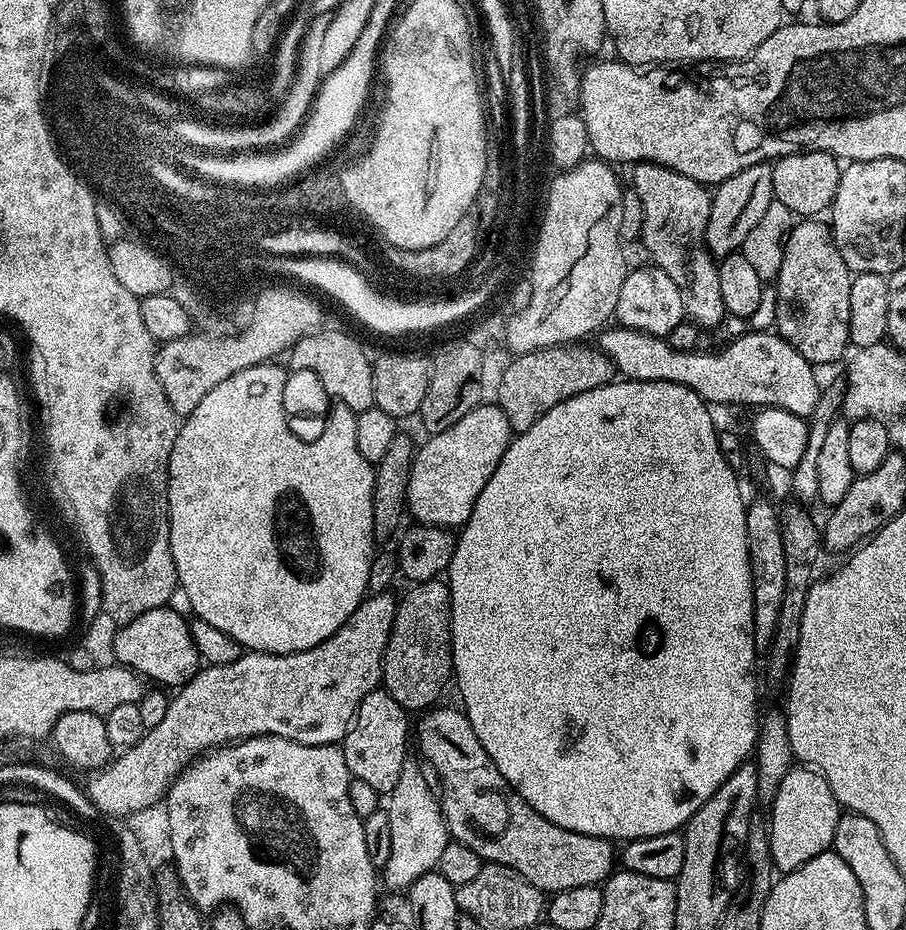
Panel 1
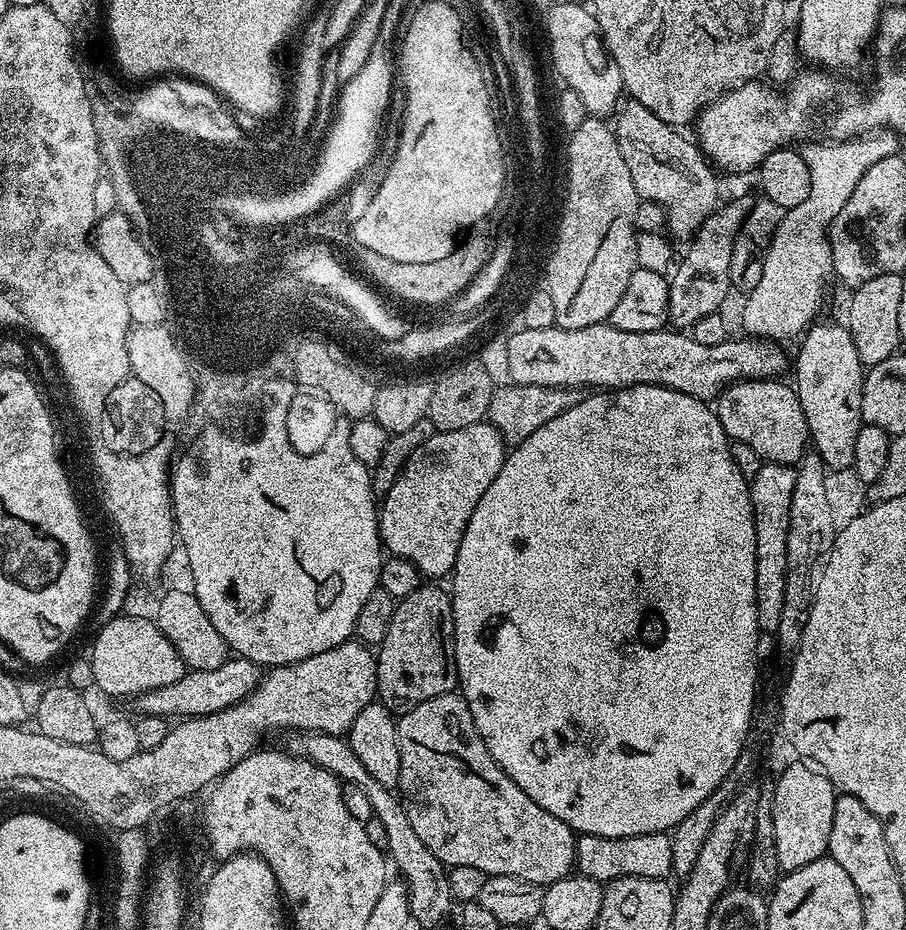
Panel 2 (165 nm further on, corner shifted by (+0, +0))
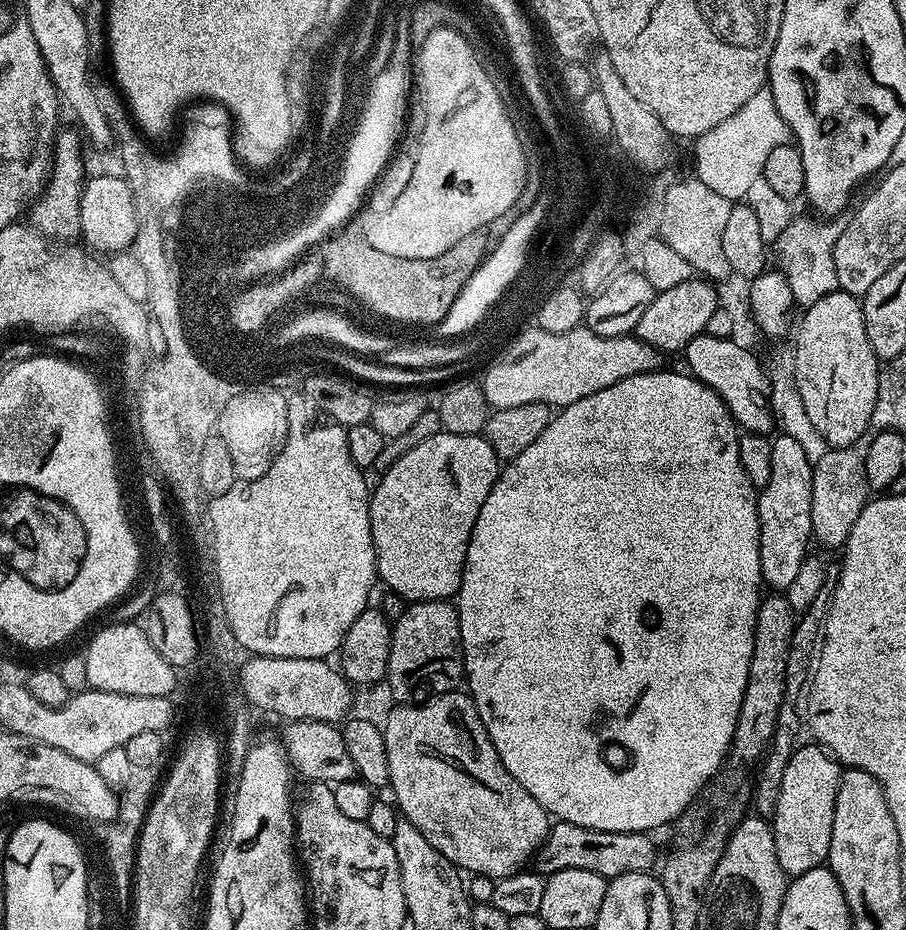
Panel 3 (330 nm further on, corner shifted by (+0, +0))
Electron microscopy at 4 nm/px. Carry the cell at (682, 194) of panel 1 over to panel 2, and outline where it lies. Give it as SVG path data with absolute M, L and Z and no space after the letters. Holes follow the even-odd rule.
M628 98L619 105L614 116L614 131L618 150L622 150L622 158L630 170L630 178L634 178L634 190L641 201L656 203L664 211L666 232L673 241L691 241L701 222L716 211L722 200L713 165L691 139L688 141L680 133L683 131L662 122L662 118L646 110L637 100Z

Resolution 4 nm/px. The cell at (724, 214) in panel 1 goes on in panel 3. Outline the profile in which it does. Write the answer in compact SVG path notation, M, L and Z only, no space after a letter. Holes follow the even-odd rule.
M693 278L682 286L674 286L665 292L657 292L656 296L646 306L646 314L638 318L634 334L642 342L654 346L662 354L668 352L683 353L695 336L705 335L710 317L714 315L714 310L718 307L716 300L715 283L704 278Z

